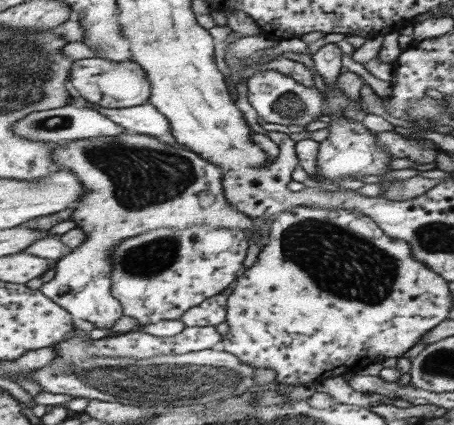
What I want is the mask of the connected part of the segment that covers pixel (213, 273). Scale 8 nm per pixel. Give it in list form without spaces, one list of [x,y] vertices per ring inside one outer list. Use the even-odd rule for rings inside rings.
[[[200,225],[186,229],[162,227],[148,231],[124,239],[114,248],[111,256],[114,268],[112,293],[123,304],[125,315],[137,320],[137,329],[160,321],[180,321],[188,309],[232,288],[245,268],[249,249],[250,241],[244,228]]]

